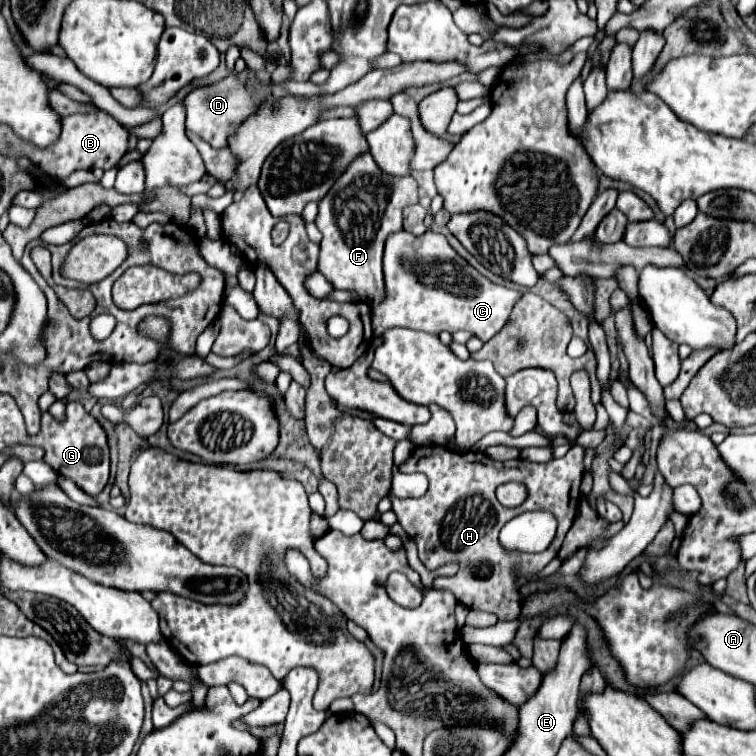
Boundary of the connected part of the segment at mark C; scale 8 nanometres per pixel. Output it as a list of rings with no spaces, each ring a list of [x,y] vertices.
[[[406,230],[388,236],[384,248],[384,288],[384,300],[372,309],[372,328],[375,336],[383,334],[388,328],[402,326],[428,334],[440,334],[442,330],[468,330],[482,342],[486,342],[506,324],[514,302],[522,296],[518,290],[492,284],[488,278],[476,272],[464,258],[458,256],[442,234],[436,234],[432,230],[424,232],[422,236],[414,236]]]

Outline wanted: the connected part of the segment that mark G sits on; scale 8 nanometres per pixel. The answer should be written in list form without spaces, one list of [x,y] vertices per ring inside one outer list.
[[[66,402],[66,420],[58,422],[50,412],[42,412],[42,428],[34,436],[38,446],[44,448],[44,462],[54,468],[56,474],[74,480],[86,494],[98,496],[110,478],[110,450],[108,436],[100,422],[84,410],[80,402]]]

